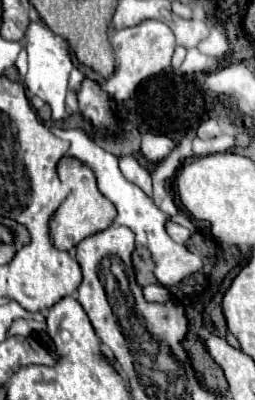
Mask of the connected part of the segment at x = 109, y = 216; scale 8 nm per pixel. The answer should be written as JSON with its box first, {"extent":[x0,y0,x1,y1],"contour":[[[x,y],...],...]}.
{"extent":[49,157,115,251],"contour":[[[63,157],[57,163],[57,173],[59,179],[69,185],[69,195],[63,199],[63,203],[59,205],[59,209],[55,211],[55,215],[51,217],[49,229],[51,229],[51,241],[57,249],[69,251],[73,249],[83,237],[89,237],[93,233],[99,233],[103,229],[107,229],[113,219],[115,219],[115,207],[111,205],[111,201],[107,201],[97,185],[95,185],[95,175],[91,173],[91,169],[87,169],[87,165],[71,159],[71,157]]]}

